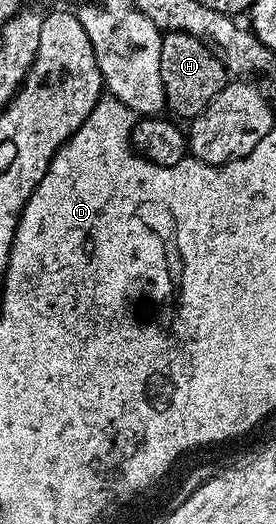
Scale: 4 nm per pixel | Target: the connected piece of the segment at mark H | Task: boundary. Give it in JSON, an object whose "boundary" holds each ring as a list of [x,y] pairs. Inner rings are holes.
{"boundary":[[[170,31],[160,43],[160,79],[164,79],[166,109],[174,112],[175,118],[192,119],[226,86],[228,71],[209,45],[187,33]]]}

